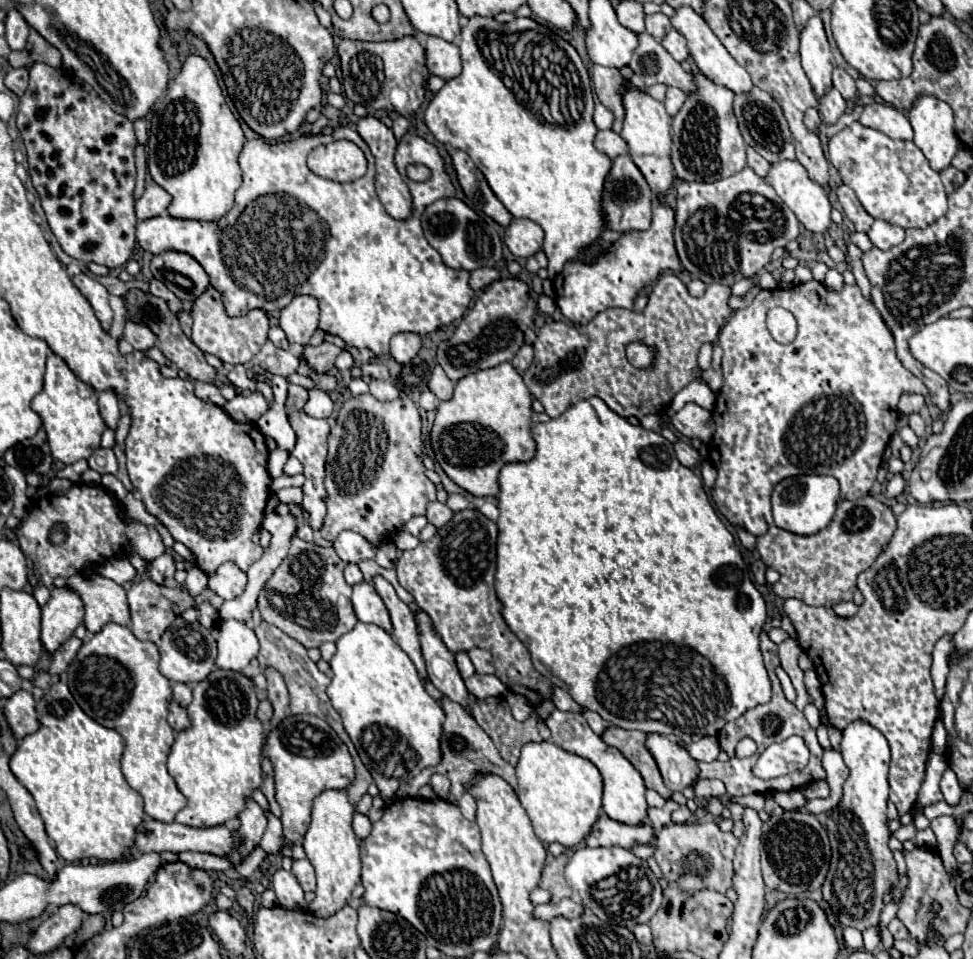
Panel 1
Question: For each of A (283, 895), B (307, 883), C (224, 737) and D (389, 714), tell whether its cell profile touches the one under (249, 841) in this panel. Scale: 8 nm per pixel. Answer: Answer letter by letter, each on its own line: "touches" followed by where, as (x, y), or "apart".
A: apart
B: apart
C: touches (243, 808)
D: apart

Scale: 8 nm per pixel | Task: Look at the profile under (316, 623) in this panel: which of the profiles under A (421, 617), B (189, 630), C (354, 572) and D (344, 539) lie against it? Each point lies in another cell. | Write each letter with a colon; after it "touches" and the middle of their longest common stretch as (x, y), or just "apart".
A: apart
B: apart
C: touches (345, 578)
D: touches (339, 555)

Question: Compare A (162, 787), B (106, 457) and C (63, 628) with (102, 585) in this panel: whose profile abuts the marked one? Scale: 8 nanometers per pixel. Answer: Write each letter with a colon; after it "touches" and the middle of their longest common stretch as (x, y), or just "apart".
A: touches (108, 623)
B: apart
C: touches (81, 601)

